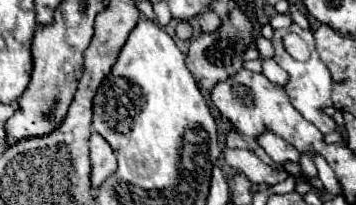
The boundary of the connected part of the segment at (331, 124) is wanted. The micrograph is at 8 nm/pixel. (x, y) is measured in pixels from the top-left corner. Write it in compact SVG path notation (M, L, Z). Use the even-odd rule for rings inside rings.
M292 24L292 26L288 26L288 28L276 30L276 32L274 32L274 38L272 38L272 44L274 44L274 48L276 48L274 60L276 60L276 62L288 72L288 76L290 76L290 82L286 84L286 92L288 92L288 96L290 96L292 106L294 106L308 122L312 122L320 132L324 132L324 134L334 132L334 130L336 130L336 122L322 112L324 106L330 106L330 104L332 104L332 76L330 76L328 68L324 66L324 62L318 58L318 52L316 52L316 48L314 48L314 36L312 36L312 32L306 32L306 30L302 30L298 24ZM286 32L296 32L298 36L304 38L304 42L310 46L310 52L312 52L310 60L298 62L298 60L294 60L294 58L284 50L284 46L282 46L282 36L284 36Z

